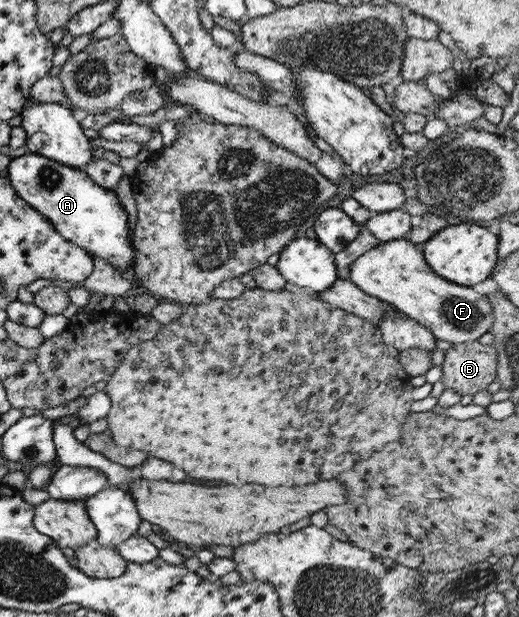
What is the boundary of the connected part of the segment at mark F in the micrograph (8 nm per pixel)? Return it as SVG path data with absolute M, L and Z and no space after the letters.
M396 239L380 242L369 248L364 254L357 256L349 264L349 280L356 288L368 296L395 308L401 314L415 320L427 328L438 340L453 343L466 343L477 341L482 334L489 332L493 323L493 314L490 301L482 294L474 292L470 287L459 286L438 276L427 264L423 253L416 250L408 239Z

